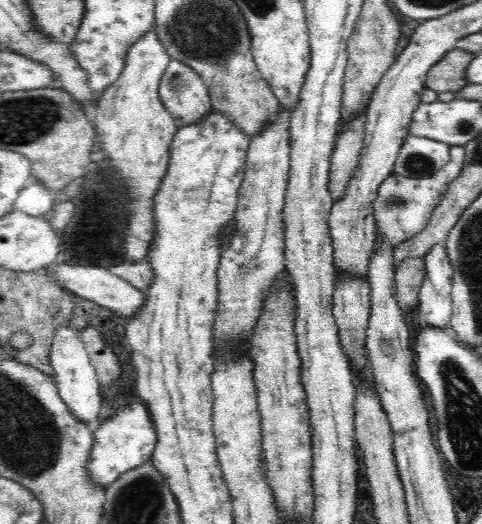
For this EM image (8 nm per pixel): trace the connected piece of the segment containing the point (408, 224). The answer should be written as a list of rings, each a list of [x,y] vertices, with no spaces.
[[[450,145],[450,164],[432,178],[410,179],[394,172],[384,183],[380,184],[376,201],[374,201],[374,217],[376,218],[376,244],[396,247],[412,240],[430,221],[434,209],[440,204],[448,187],[462,172],[465,161],[465,149],[460,145]]]

